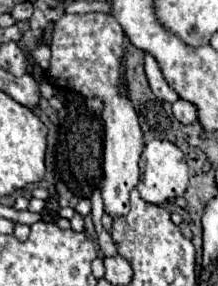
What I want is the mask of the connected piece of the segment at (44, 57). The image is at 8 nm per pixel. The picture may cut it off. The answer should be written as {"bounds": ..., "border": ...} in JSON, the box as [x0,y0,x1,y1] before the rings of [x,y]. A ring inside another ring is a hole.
{"bounds":[31,44,51,70],"border":[[[38,44],[31,52],[36,64],[43,70],[47,70],[50,65],[51,52],[48,45]]]}

